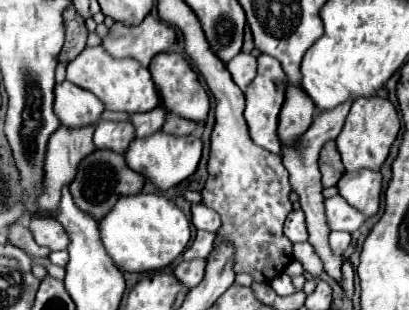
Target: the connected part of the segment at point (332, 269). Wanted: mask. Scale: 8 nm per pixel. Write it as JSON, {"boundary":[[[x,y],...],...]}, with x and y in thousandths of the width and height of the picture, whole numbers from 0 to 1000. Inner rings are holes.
{"boundary":[[[839,332],[839,345],[824,345],[824,358],[804,358],[800,371],[775,371],[760,397],[760,410],[711,468],[692,461],[692,532],[697,545],[707,552],[707,584],[711,584],[711,603],[716,616],[731,629],[731,648],[736,648],[736,674],[746,681],[746,700],[751,700],[751,739],[756,739],[756,784],[770,797],[770,810],[780,816],[780,829],[790,835],[795,848],[795,881],[804,894],[814,894],[824,913],[834,906],[834,829],[819,835],[819,823],[809,823],[809,803],[800,790],[800,758],[804,758],[804,732],[795,719],[795,694],[790,694],[790,603],[785,603],[785,558],[780,558],[780,539],[775,539],[775,519],[780,519],[780,487],[785,474],[809,455],[809,448],[824,448],[824,435],[834,429],[839,403],[844,403],[844,377],[853,365],[853,345],[858,332]]]}

